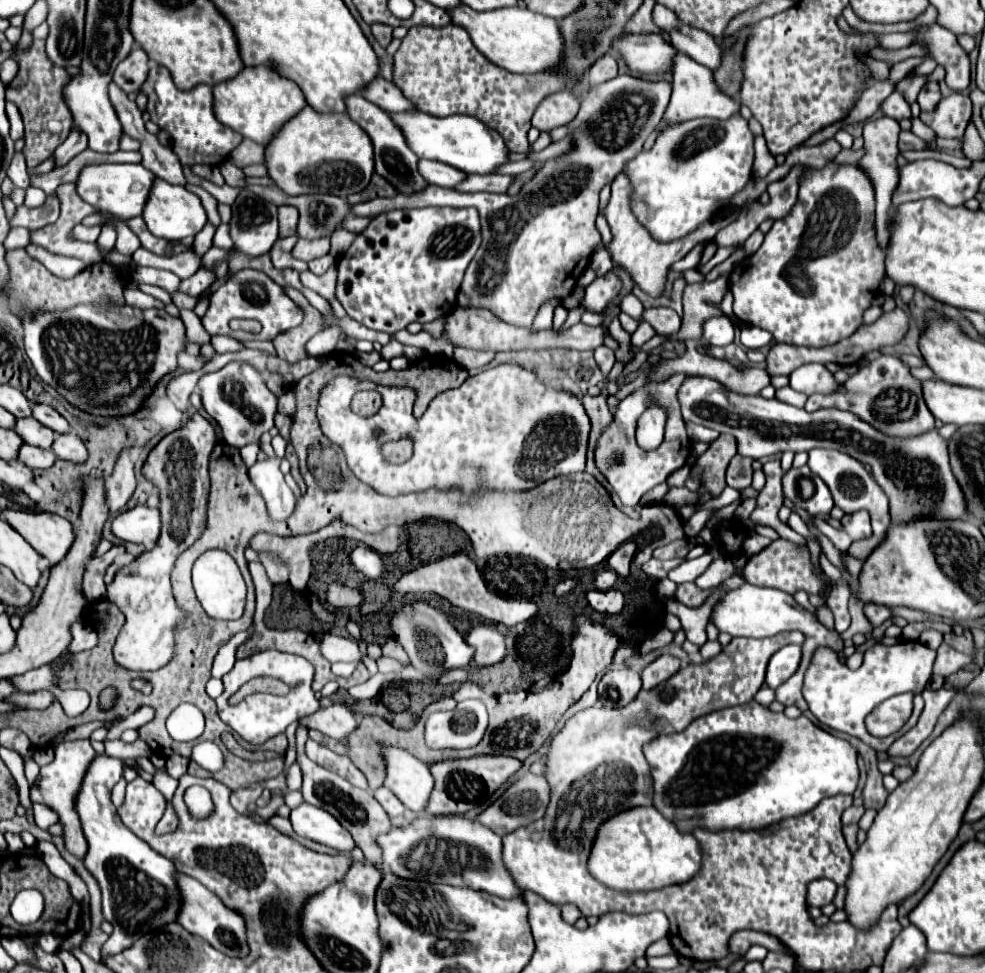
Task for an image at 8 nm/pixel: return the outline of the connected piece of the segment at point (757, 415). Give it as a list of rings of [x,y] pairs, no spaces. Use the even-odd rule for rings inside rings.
[[[706,376],[684,378],[678,398],[684,420],[712,428],[720,434],[732,434],[738,440],[738,452],[742,456],[764,458],[778,456],[786,450],[808,452],[812,448],[836,448],[862,464],[868,462],[874,480],[890,500],[894,524],[922,516],[968,520],[964,494],[950,470],[948,444],[936,430],[908,440],[896,440],[880,434],[850,412],[834,408],[806,412],[804,408],[794,408],[776,398],[766,400],[760,394],[738,394]]]

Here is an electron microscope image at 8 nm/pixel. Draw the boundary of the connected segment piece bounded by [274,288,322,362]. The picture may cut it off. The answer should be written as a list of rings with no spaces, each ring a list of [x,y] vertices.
[[[286,288],[288,296],[304,310],[304,322],[298,326],[298,328],[292,328],[284,334],[280,334],[276,340],[274,340],[274,348],[278,352],[278,356],[282,358],[282,348],[290,348],[288,354],[284,354],[284,360],[288,362],[296,362],[300,360],[302,356],[296,356],[296,354],[302,354],[302,348],[304,344],[320,330],[320,322],[322,322],[322,316],[316,308],[312,308],[308,304],[308,300],[302,296],[302,292],[294,290],[294,288]]]

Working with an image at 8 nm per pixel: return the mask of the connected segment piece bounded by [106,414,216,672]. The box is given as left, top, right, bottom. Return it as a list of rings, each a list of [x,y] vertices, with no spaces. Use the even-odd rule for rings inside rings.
[[[192,414],[188,418],[188,422],[180,428],[174,430],[170,434],[166,434],[148,454],[144,466],[142,466],[142,474],[158,488],[160,492],[160,538],[156,542],[156,546],[152,550],[142,552],[132,564],[120,568],[112,580],[112,584],[106,586],[106,596],[110,602],[114,602],[120,612],[126,616],[126,624],[114,644],[114,660],[128,668],[128,670],[158,670],[164,664],[170,662],[170,658],[174,656],[174,628],[184,620],[184,612],[176,606],[172,590],[170,590],[170,572],[174,566],[174,560],[182,554],[182,550],[186,550],[186,546],[192,546],[198,538],[200,532],[206,528],[206,508],[208,508],[208,490],[210,490],[210,480],[202,480],[198,474],[200,470],[206,472],[204,464],[210,458],[210,452],[216,444],[216,436],[214,436],[214,426],[202,418],[200,414]]]

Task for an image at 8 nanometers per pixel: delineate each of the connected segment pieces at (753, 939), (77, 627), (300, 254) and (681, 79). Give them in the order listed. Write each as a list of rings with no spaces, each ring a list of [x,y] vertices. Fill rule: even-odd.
[[[740,930],[736,934],[732,934],[730,938],[730,952],[732,954],[746,954],[750,946],[754,944],[760,944],[760,946],[766,946],[768,950],[780,950],[780,952],[786,952],[786,948],[772,936],[764,934],[764,932],[754,932],[754,930]]]
[[[75,622],[70,627],[72,641],[64,654],[73,655],[75,653],[89,650],[98,644],[96,631],[85,622]]]
[[[318,238],[318,240],[298,240],[296,242],[296,258],[310,262],[318,256],[324,256],[330,252],[330,240],[328,238]]]
[[[676,54],[674,62],[672,62],[672,86],[674,86],[672,100],[668,104],[668,110],[666,110],[660,126],[664,126],[666,122],[682,122],[682,120],[692,120],[692,118],[702,118],[702,116],[726,120],[740,110],[738,102],[734,102],[730,96],[722,94],[720,88],[714,84],[712,70],[700,66],[686,54]]]

